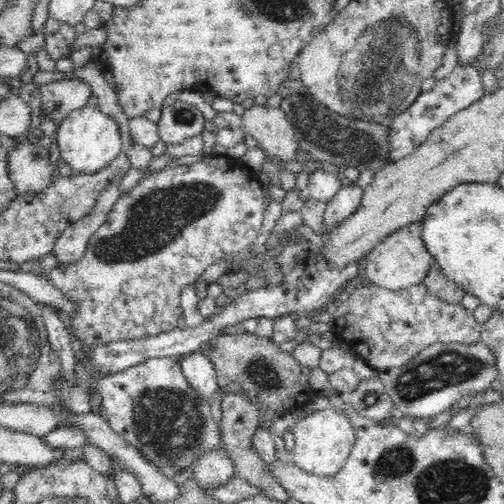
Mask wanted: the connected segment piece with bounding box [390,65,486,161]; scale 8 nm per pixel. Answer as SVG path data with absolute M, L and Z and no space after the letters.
M456 66L451 74L436 82L431 91L422 92L414 105L410 106L408 110L404 110L397 118L394 118L393 124L390 126L392 160L397 161L414 154L418 150L418 146L422 146L440 126L454 117L454 114L479 102L485 95L480 72L474 66Z

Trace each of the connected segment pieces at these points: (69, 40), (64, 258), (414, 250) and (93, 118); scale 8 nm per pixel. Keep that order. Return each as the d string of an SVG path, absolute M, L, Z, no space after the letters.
M49 15L42 31L45 34L44 49L48 51L50 58L55 62L70 59L70 46L77 37L74 25Z
M114 178L114 185L102 192L93 212L88 217L76 222L74 226L70 226L58 237L53 247L53 254L59 264L74 262L84 256L90 238L108 220L110 212L122 196L119 190L120 182L122 182L122 178Z
M416 221L387 234L362 260L366 276L374 285L388 290L400 290L414 283L422 283L435 258L426 248L422 239L422 228L425 223Z
M94 101L73 110L57 127L56 144L60 156L74 173L93 173L100 170L102 167L108 166L122 152L121 124L112 116L105 114Z

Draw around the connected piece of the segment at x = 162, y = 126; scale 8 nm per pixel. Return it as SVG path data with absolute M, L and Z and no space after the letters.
M176 100L172 102L170 106L166 105L162 110L162 117L158 124L159 138L166 144L182 144L186 139L190 139L201 134L204 127L205 118L196 106L188 104L188 102L182 102L182 100Z

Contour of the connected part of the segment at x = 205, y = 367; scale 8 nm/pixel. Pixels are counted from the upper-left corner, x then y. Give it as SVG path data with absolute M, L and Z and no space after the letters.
M198 352L183 356L180 361L182 372L186 375L192 388L202 396L211 398L219 389L218 373L212 359Z

